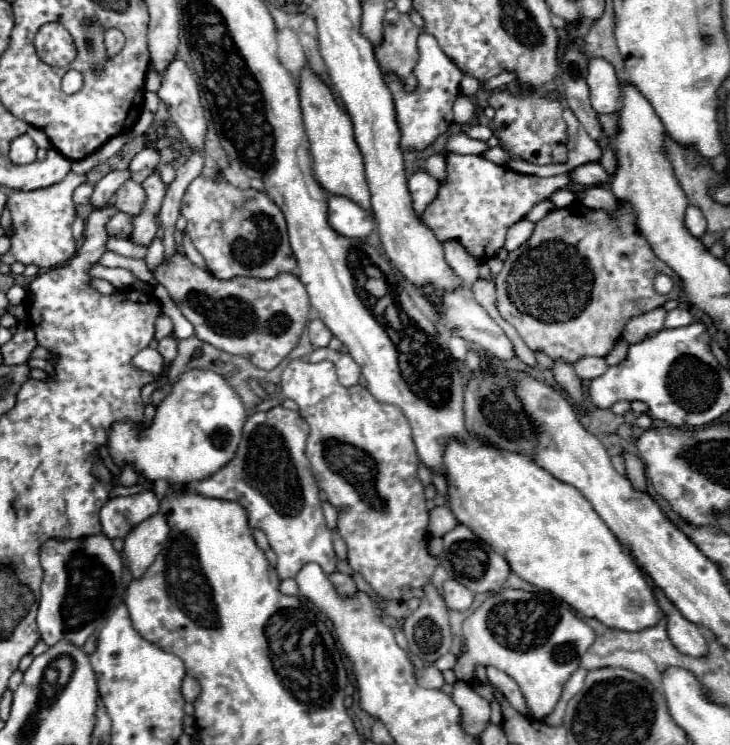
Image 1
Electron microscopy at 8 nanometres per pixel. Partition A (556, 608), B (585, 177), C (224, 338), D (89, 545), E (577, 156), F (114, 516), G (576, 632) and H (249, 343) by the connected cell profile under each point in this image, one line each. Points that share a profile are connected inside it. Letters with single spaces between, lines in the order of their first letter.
A G
B
C H
D
E
F

